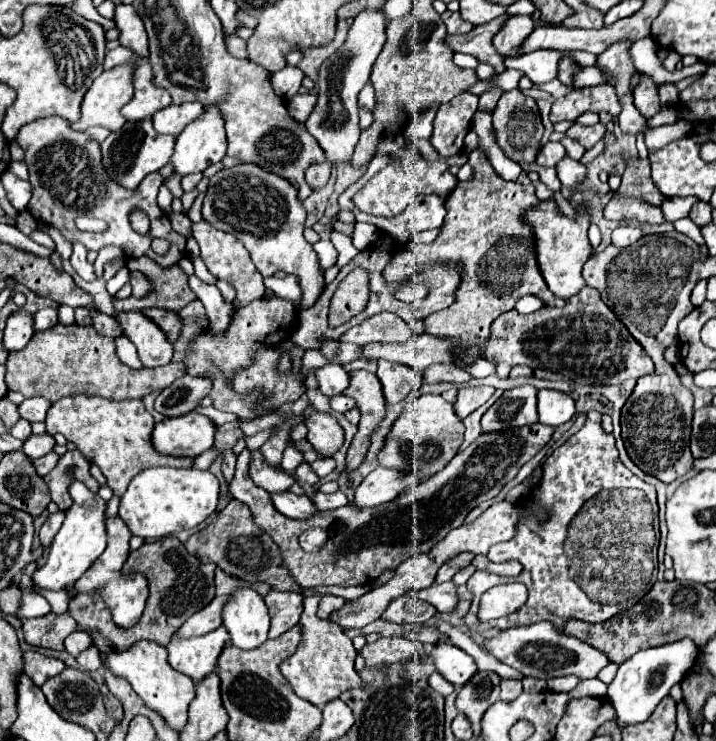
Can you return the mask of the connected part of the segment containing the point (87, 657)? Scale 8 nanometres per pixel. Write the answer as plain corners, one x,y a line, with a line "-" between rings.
90,647
88,651
84,651
84,653
80,653
78,657
76,657
76,661
78,661
78,665
80,665
80,669
84,669
84,671
98,671
100,667
102,667
102,661
100,661
100,655
98,655
98,649
96,647

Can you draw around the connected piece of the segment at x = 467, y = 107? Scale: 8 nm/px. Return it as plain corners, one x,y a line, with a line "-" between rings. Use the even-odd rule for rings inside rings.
470,91
456,95
452,101
438,109
430,143
442,157
456,155
464,149
464,137
470,131
470,123
476,109
478,97

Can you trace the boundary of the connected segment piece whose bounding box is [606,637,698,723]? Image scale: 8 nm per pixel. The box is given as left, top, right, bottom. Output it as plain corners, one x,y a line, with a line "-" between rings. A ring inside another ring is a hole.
684,637
676,643
644,649
644,651
632,655
624,665
620,665
614,681
608,685
606,697
612,699
612,705
618,715
628,715
628,719
624,719
622,723
626,723
626,721
640,723
640,721
648,719
648,715
652,715
652,711
660,703
660,699
664,699
668,695
670,687
674,683
680,683
686,677
686,671
690,671
690,667
694,665
696,655
698,655
696,643
692,643
692,639
688,639
688,637

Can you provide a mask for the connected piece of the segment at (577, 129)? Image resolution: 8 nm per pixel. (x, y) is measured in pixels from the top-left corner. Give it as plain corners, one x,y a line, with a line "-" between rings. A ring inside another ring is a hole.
574,123
574,125
566,131
566,137
576,139
576,141
578,141
580,145
584,145
586,149
594,147
594,145
602,139
602,135
604,135
604,125
602,125
602,123
598,123
598,125
594,125
594,127
584,127
584,125
580,125
580,123

